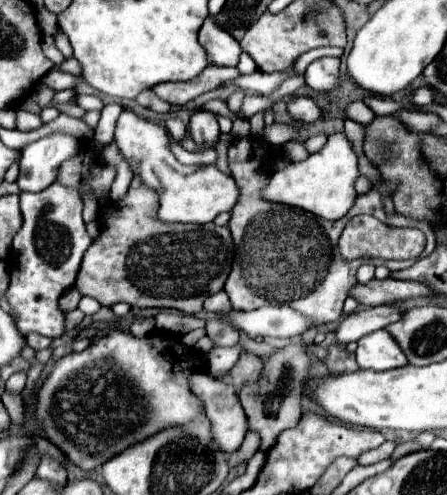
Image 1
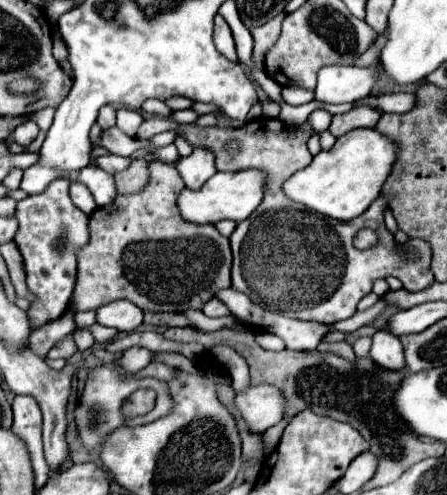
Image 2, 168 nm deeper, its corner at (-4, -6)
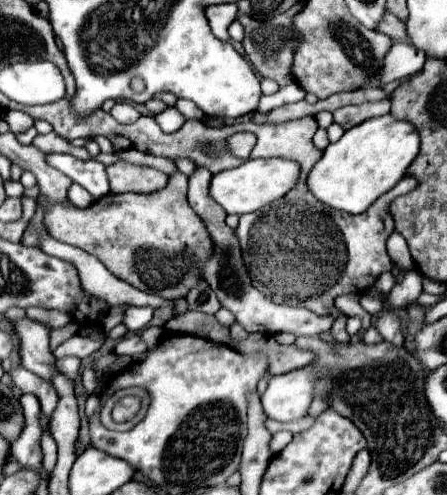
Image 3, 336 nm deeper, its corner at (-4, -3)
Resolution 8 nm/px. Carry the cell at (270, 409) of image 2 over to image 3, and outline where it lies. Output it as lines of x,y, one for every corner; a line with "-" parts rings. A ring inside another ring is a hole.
304,367
270,379
260,401
268,419
294,421
304,417
312,401
314,375

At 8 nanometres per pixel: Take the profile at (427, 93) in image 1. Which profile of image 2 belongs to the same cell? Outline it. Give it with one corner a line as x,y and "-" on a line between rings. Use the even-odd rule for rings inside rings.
384,94
384,96
368,96
364,100
354,102
356,106
372,106
372,108
380,108
382,112
408,112
414,106
416,96
414,94

